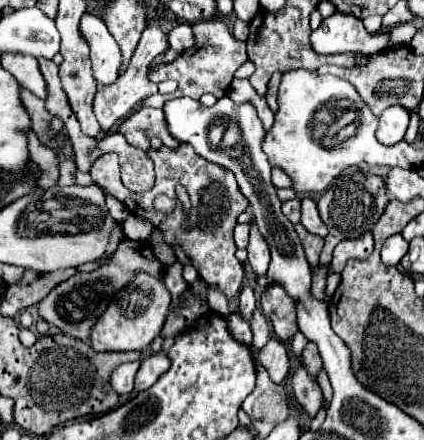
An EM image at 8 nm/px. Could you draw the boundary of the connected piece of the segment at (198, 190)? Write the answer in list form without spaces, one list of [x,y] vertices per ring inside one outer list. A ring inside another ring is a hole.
[[[181,143],[177,149],[169,149],[169,147],[153,149],[153,147],[149,147],[147,155],[149,155],[149,159],[153,159],[155,173],[157,173],[155,187],[147,193],[133,193],[123,185],[121,173],[119,173],[119,157],[115,153],[101,155],[91,167],[91,177],[97,185],[101,185],[111,197],[115,197],[127,209],[131,203],[137,203],[145,213],[149,213],[147,217],[151,219],[151,223],[157,229],[163,231],[165,241],[173,247],[177,259],[183,265],[191,263],[199,271],[201,279],[207,285],[217,287],[227,299],[237,297],[241,287],[243,287],[245,269],[243,269],[243,263],[235,257],[237,245],[233,241],[233,229],[237,225],[239,213],[243,213],[249,207],[249,201],[241,193],[235,175],[221,165],[203,161],[203,157],[199,157],[191,149],[191,145],[187,145],[187,143]],[[177,185],[183,185],[191,197],[189,215],[185,215],[181,201],[175,195]],[[159,193],[167,193],[169,197],[173,197],[177,201],[177,209],[173,213],[165,215],[165,213],[159,213],[153,209],[153,199]]]

